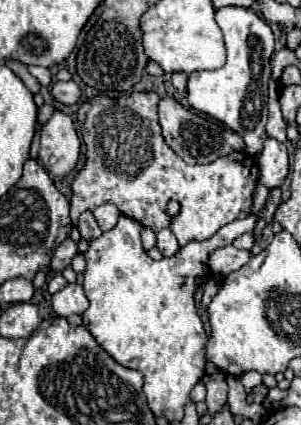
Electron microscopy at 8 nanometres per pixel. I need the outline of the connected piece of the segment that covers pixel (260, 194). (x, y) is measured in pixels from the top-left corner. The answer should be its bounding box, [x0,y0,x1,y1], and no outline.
[251,182,269,214]

